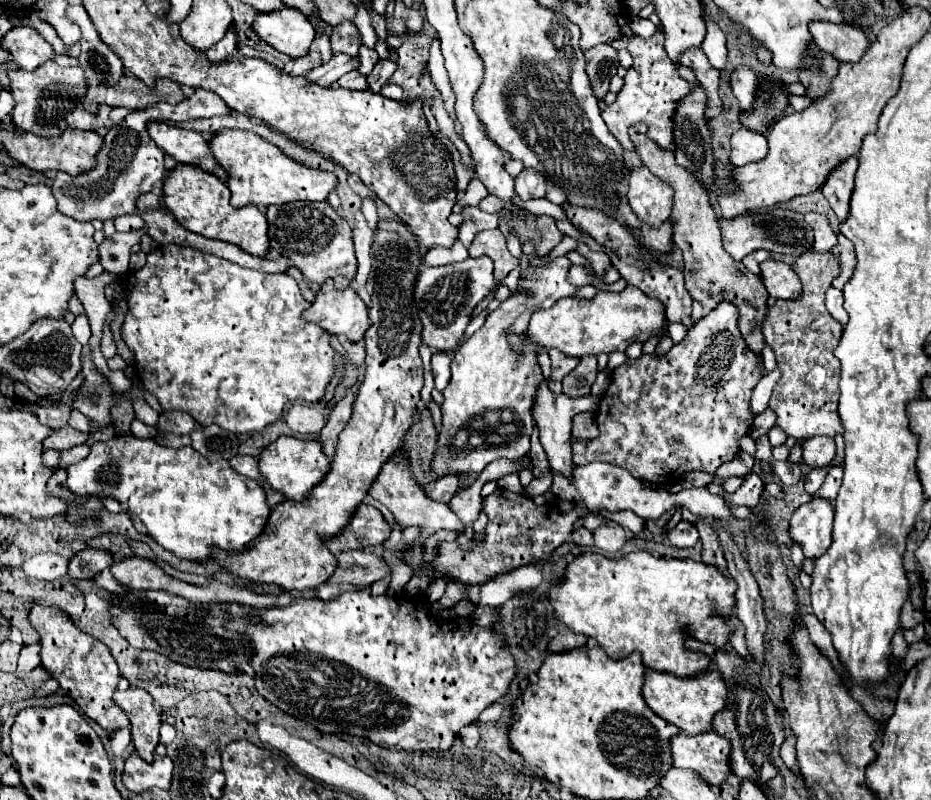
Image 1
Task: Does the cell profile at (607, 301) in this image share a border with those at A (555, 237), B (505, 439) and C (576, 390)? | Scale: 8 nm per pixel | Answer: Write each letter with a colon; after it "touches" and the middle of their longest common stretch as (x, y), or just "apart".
A: apart
B: touches (544, 308)
C: touches (588, 354)

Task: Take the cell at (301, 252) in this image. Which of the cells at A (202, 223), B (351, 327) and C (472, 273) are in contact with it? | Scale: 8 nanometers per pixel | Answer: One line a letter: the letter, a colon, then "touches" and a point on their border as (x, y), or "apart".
A: touches (267, 228)
B: touches (334, 285)
C: apart

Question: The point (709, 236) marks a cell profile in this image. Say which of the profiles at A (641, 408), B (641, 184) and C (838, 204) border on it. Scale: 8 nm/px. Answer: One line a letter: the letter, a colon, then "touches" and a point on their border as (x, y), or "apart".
A: touches (737, 324)
B: touches (662, 181)
C: apart

